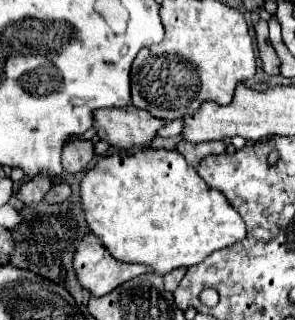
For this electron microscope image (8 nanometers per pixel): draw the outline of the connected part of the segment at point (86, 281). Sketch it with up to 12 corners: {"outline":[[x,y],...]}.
{"outline":[[94,235],[76,247],[78,283],[100,297],[148,273],[114,261]]}

